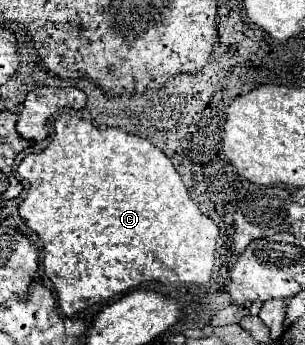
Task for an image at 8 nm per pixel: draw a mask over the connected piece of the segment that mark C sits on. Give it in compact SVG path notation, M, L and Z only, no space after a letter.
M58 114L52 120L52 128L54 128L54 136L52 136L50 144L38 154L26 154L22 158L22 162L18 164L20 180L28 184L28 194L26 194L24 202L18 206L18 212L26 220L26 224L42 240L44 272L52 280L52 284L56 288L56 294L58 294L60 310L66 316L72 316L72 314L76 314L76 312L92 306L92 304L108 300L110 296L122 294L126 290L132 290L134 286L140 286L142 282L160 280L164 284L174 284L174 282L204 284L204 282L210 280L210 274L212 274L212 268L214 268L214 244L216 244L216 236L218 236L218 226L204 212L200 212L200 208L194 204L194 200L190 198L184 182L180 180L180 174L174 168L174 164L164 156L164 152L160 148L156 148L146 138L134 136L130 132L124 132L124 130L116 128L116 126L100 128L100 126L92 124L92 120L86 120L86 118L80 118L80 116L72 116L72 114Z

